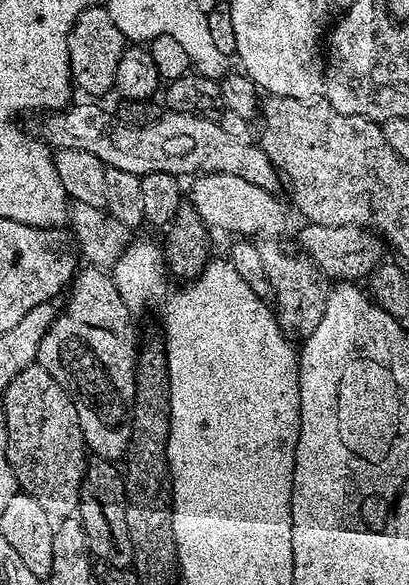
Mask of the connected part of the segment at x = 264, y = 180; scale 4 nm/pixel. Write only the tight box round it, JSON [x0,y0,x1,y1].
[33,102,280,193]

